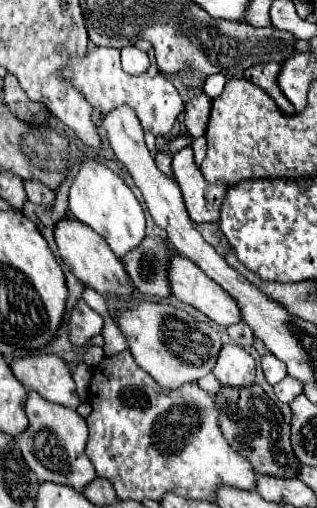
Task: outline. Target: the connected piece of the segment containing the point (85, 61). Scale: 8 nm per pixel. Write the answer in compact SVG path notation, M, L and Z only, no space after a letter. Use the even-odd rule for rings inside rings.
M94 46L84 56L70 56L68 64L62 70L62 78L66 82L70 82L78 92L82 92L94 110L100 110L100 120L98 120L100 124L102 124L102 118L110 110L122 106L122 104L128 104L136 112L144 132L152 132L154 136L164 136L172 130L178 114L184 112L184 100L178 94L176 86L166 76L162 76L162 74L156 74L156 76L126 74L120 66L118 48Z

